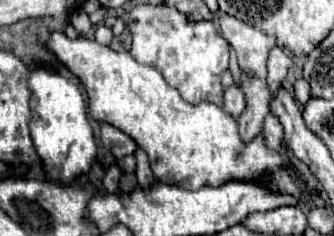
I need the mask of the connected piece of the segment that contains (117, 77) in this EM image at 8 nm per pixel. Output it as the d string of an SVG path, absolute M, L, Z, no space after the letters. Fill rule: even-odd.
M50 33L44 45L84 85L90 117L110 123L130 135L136 145L146 151L152 173L158 181L190 183L190 189L200 189L204 185L218 187L230 179L260 179L270 181L278 191L302 197L306 187L292 179L292 161L286 151L276 153L268 149L262 135L252 143L242 143L238 137L238 121L232 115L226 115L224 109L214 103L186 103L180 93L164 81L158 69L134 61L126 51L112 51L110 47L82 35L70 39L64 33Z

